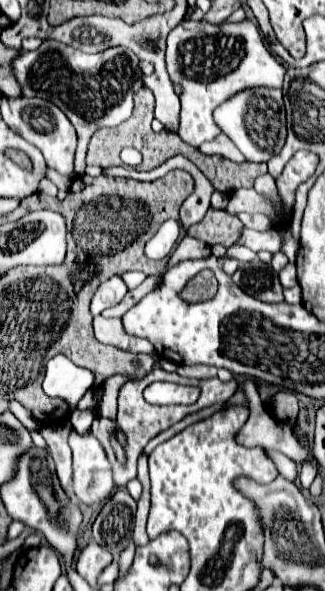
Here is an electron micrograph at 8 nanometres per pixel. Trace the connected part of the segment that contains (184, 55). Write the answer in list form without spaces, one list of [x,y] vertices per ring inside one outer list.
[[[188,19],[168,35],[166,43],[168,75],[174,83],[180,83],[184,87],[184,93],[180,95],[182,109],[178,135],[192,147],[200,147],[204,141],[212,141],[222,133],[218,131],[212,113],[218,105],[230,99],[230,95],[258,87],[282,89],[286,69],[264,47],[262,35],[250,19],[244,19],[240,23],[224,21],[220,25]]]

